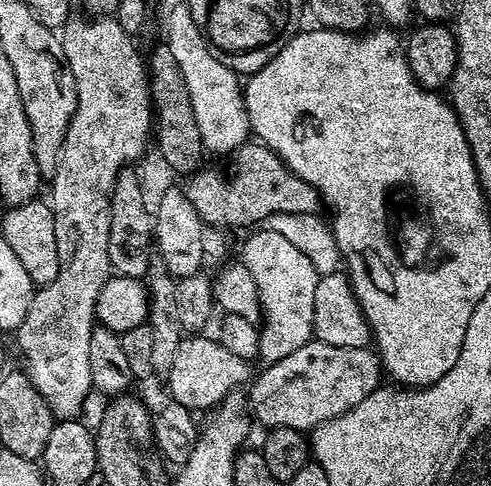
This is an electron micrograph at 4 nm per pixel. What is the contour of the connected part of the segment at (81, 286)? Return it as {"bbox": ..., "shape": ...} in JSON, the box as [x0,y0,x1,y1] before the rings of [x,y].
{"bbox":[16,16,152,420],"shape":[[[71,16],[67,18],[65,26],[60,31],[62,47],[64,48],[64,56],[68,60],[68,68],[72,68],[72,80],[76,80],[76,112],[72,116],[72,120],[68,124],[68,132],[64,136],[64,142],[60,144],[60,152],[58,159],[54,165],[54,173],[49,179],[50,182],[50,198],[48,197],[48,205],[50,211],[54,214],[54,227],[56,228],[56,256],[59,257],[60,266],[56,272],[56,276],[47,286],[35,289],[32,300],[28,304],[28,312],[24,316],[24,320],[18,326],[16,337],[18,337],[18,350],[22,353],[22,358],[26,361],[24,365],[24,373],[30,380],[30,385],[34,391],[46,401],[46,407],[54,414],[58,420],[74,420],[83,412],[83,406],[86,402],[86,397],[92,393],[92,367],[88,365],[88,340],[90,339],[90,331],[95,325],[96,319],[94,316],[94,305],[100,296],[100,288],[104,288],[104,284],[112,277],[112,267],[110,257],[108,256],[108,232],[110,231],[110,193],[114,187],[114,181],[118,173],[129,167],[130,162],[134,162],[146,150],[146,133],[151,133],[152,130],[152,107],[150,104],[150,80],[146,77],[146,63],[144,54],[138,51],[138,46],[135,39],[128,32],[124,32],[120,28],[120,24],[114,16],[98,16],[91,20],[89,17],[77,18]]]}

